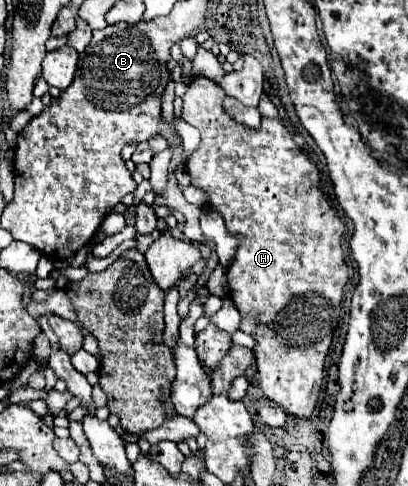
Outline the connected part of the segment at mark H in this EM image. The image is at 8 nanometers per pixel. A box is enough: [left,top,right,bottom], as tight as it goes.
[182,77,348,419]

